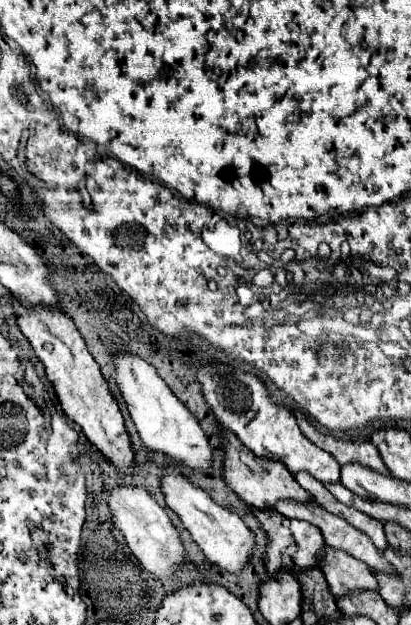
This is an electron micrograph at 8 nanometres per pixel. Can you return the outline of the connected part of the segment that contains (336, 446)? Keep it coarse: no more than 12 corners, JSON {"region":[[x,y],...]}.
{"region":[[294,411],[302,433],[340,465],[362,463],[388,475],[378,449],[366,439],[336,439]]}

